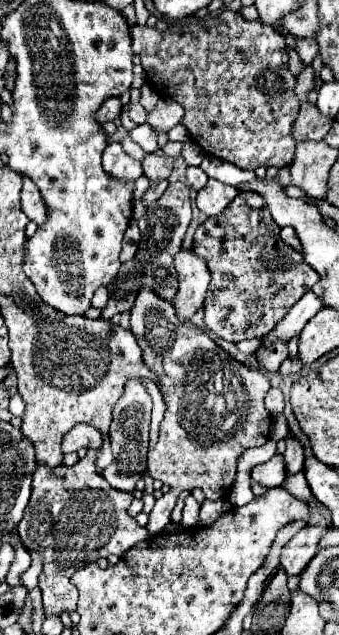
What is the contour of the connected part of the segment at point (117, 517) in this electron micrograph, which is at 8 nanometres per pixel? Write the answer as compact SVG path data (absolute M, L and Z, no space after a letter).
M89 450L85 458L81 458L75 466L57 466L57 468L47 468L43 464L37 466L33 474L33 492L31 492L31 502L27 504L27 510L17 526L17 534L29 550L41 550L45 556L43 572L39 576L39 588L43 592L43 610L45 616L61 616L63 612L75 612L75 604L78 601L78 590L71 584L71 576L75 570L97 562L99 560L99 550L105 546L105 552L123 556L131 546L135 546L141 540L149 538L149 532L127 514L127 508L133 500L133 494L121 492L111 488L105 478L95 470L95 458L101 450Z

